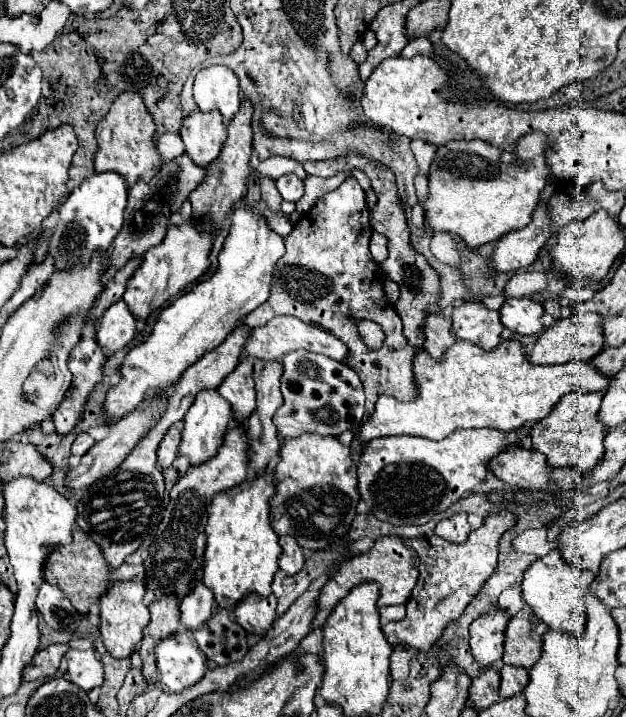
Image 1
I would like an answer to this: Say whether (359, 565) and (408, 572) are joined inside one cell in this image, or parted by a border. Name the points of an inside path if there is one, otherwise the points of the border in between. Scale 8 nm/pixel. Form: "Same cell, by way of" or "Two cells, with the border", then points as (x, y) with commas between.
Same cell, by way of (384, 561)

